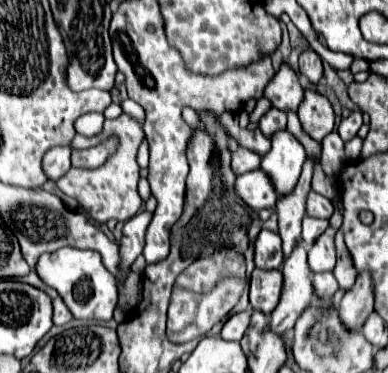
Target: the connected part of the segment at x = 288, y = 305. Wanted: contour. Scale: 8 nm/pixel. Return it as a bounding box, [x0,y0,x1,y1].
[270,241,312,333]

